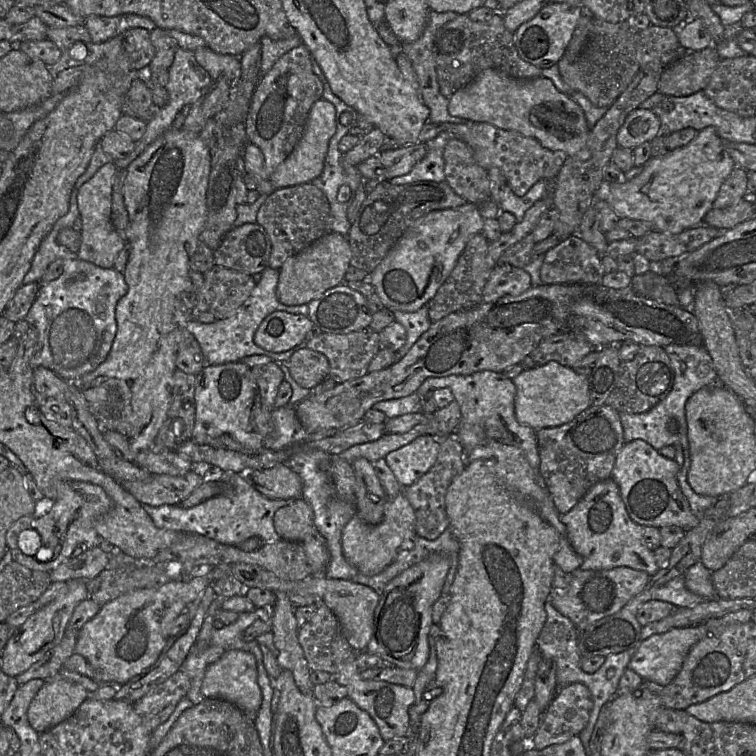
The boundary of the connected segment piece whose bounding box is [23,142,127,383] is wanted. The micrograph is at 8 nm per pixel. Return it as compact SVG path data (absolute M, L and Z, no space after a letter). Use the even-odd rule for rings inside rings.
M100 142L96 145L86 171L77 179L71 192L68 212L57 220L47 236L42 240L35 253L31 267L23 279L23 285L38 283L45 274L48 266L57 259L62 260L63 273L59 278L40 284L36 298L26 317L29 325L38 331L38 340L30 357L32 368L39 366L50 369L67 382L77 382L84 375L95 370L107 358L116 335L117 324L115 319L115 309L118 301L127 293L127 284L123 273L117 270L103 269L90 262L78 258L77 252L71 252L57 243L57 236L64 228L71 228L79 217L77 205L77 194L80 187L87 182L104 164L114 163L113 160L102 150ZM84 274L85 279L79 281L76 275Z

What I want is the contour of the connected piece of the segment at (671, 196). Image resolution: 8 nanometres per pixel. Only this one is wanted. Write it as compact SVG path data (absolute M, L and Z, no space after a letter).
M707 127L698 132L686 146L665 156L651 158L643 165L642 172L633 179L621 184L608 184L602 181L600 198L605 200L620 218L645 221L651 224L652 229L659 232L678 234L703 224L705 215L714 208L714 201L722 185L736 167L724 147L724 140L714 127Z

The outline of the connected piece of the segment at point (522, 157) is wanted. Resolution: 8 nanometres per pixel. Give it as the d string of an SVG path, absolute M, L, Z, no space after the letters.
M427 121L418 135L418 142L426 143L442 132L451 133L465 142L472 150L475 161L483 169L499 168L506 179L506 184L518 197L524 196L539 180L553 181L563 163L562 153L554 153L544 148L536 139L488 123L467 121L464 124L434 124Z

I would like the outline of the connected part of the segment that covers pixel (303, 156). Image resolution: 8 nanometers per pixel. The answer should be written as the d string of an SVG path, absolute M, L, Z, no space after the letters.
M320 99L310 109L303 134L292 153L270 175L270 182L276 189L299 184L311 183L321 175L324 169L325 157L329 141L336 131L335 107L330 102Z

